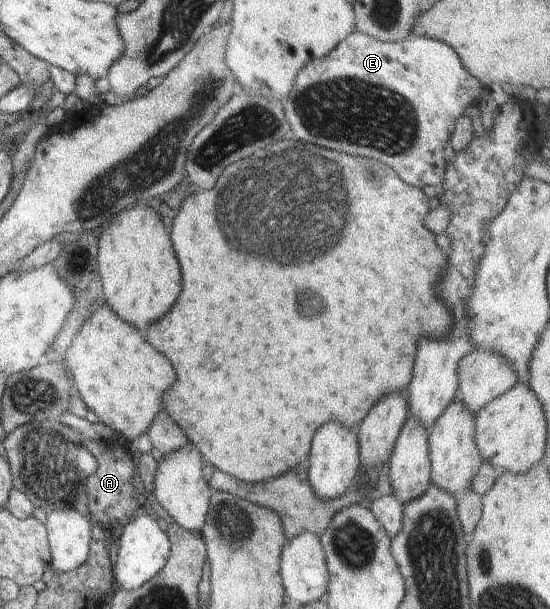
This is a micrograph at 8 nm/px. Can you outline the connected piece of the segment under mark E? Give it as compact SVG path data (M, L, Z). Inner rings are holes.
M355 31L325 57L309 61L297 73L282 105L293 129L292 136L297 139L321 147L331 143L327 149L377 159L389 165L401 181L422 189L425 185L442 185L446 167L443 145L450 140L455 121L469 105L480 105L487 90L479 79L467 73L453 48L436 38L412 32L402 41L386 43Z

